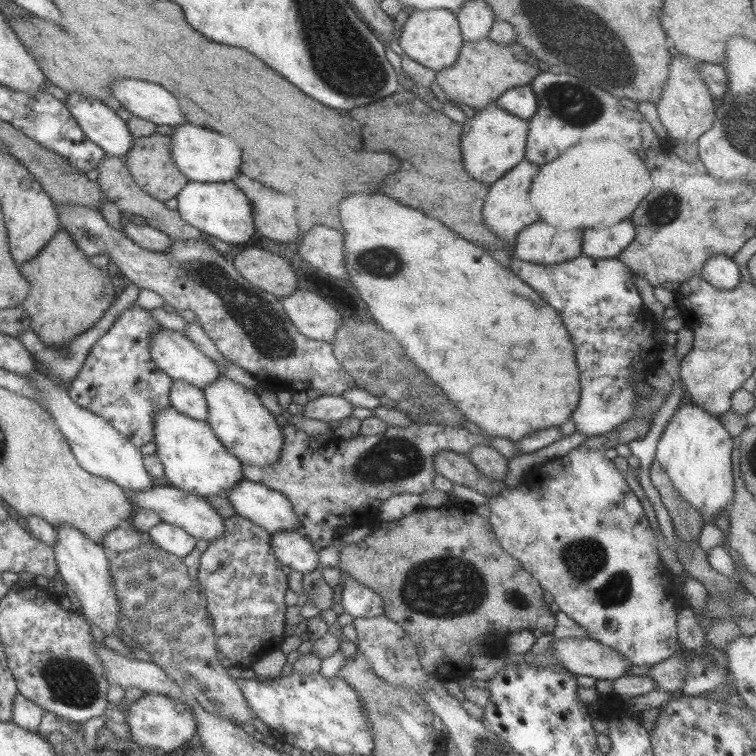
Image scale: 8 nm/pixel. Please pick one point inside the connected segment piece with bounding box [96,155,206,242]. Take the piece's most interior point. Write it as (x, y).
(113, 178)

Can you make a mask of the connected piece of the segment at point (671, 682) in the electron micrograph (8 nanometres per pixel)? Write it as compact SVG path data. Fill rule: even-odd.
M673 653L669 658L651 665L646 676L654 682L654 690L678 695L687 671L688 662L679 653Z

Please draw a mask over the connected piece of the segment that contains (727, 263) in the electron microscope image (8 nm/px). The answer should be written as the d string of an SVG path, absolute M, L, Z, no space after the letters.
M711 255L702 266L699 277L717 290L731 290L739 282L739 265L725 255Z

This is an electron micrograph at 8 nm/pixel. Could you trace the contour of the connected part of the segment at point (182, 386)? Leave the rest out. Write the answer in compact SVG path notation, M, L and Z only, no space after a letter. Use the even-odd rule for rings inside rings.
M181 380L171 382L169 390L169 405L183 416L189 416L193 420L207 420L207 403L199 388Z

